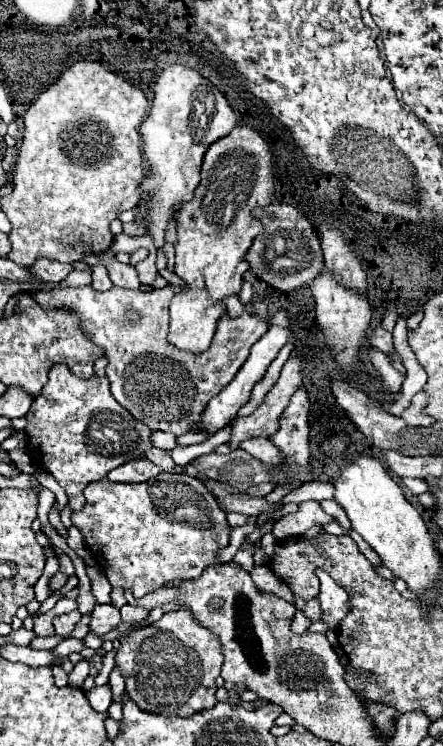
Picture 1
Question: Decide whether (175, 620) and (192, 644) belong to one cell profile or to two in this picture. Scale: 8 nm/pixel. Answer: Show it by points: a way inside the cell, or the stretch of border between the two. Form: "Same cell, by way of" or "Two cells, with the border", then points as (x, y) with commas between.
Same cell, by way of (189, 643)

